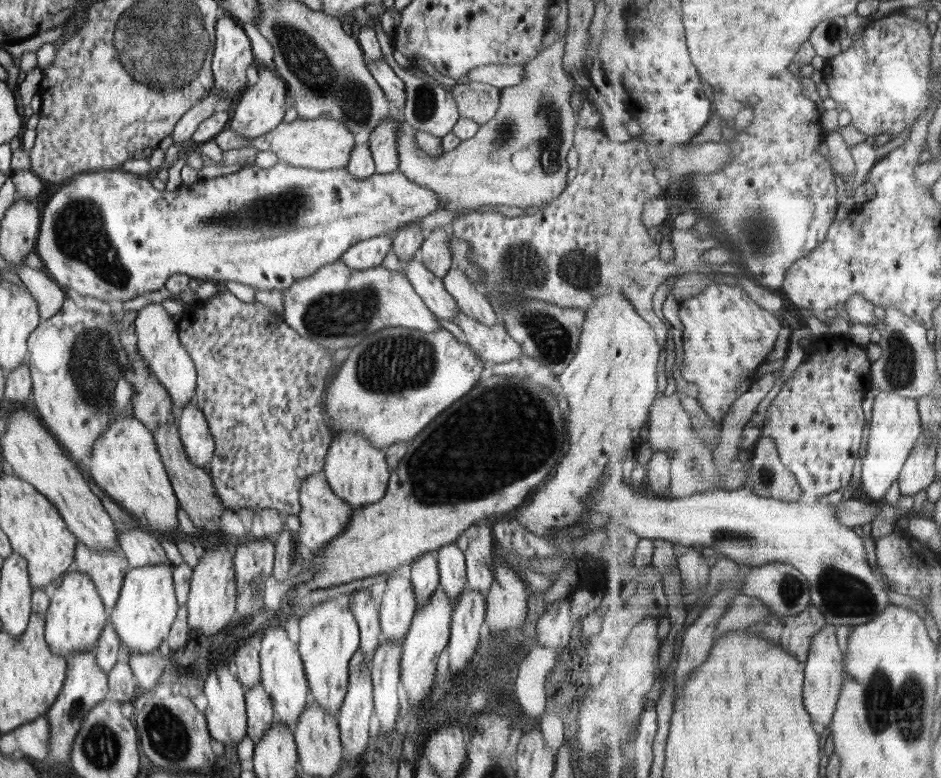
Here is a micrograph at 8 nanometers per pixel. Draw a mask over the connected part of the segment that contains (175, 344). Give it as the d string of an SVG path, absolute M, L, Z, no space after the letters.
M148 303L138 311L134 320L137 336L137 348L140 352L146 368L150 368L150 374L156 376L156 380L168 390L172 398L172 412L178 420L181 410L186 404L194 401L197 388L197 372L191 356L180 344L178 326L160 303Z

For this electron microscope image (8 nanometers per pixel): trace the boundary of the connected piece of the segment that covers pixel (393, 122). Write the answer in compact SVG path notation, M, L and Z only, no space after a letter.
M389 117L382 120L370 133L368 148L372 152L374 164L376 164L375 174L389 174L399 168L398 150L396 150L396 133L398 125L404 122Z

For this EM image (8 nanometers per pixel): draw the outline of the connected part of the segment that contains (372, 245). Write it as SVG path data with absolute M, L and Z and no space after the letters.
M376 235L375 237L358 241L342 253L339 258L348 268L352 270L366 270L381 265L386 254L392 250L393 238L387 235Z

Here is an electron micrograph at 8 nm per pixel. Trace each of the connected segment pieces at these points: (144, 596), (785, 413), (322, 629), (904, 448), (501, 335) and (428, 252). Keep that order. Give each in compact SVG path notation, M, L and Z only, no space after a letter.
M170 563L148 564L126 573L120 596L110 614L110 622L122 642L121 646L128 648L129 656L132 653L153 652L169 635L178 614L173 577L174 566Z
M847 344L846 348L825 350L824 347L815 347L816 354L808 362L798 367L795 375L789 379L778 396L768 408L761 437L768 436L776 440L783 461L798 475L807 498L826 497L836 490L842 490L852 484L858 458L862 456L864 440L866 440L866 426L868 414L864 410L864 400L868 391L875 384L872 362L868 349L861 346Z
M334 599L310 607L299 622L298 653L304 665L308 686L314 700L326 714L335 716L342 706L348 688L349 663L360 646L360 630L350 608L343 610Z
M880 391L874 403L871 435L867 453L863 461L862 486L876 498L883 502L888 496L890 488L900 482L903 470L912 452L924 435L925 422L923 421L920 402L917 398L888 391Z
M458 312L452 320L458 325L466 336L464 342L476 352L477 356L484 361L492 360L496 364L519 360L524 355L520 344L516 342L498 318L495 324L485 326L479 324L475 318L466 316L464 312Z
M436 228L430 236L425 238L424 242L419 248L418 255L424 266L434 274L434 276L443 279L452 266L452 252L448 246L448 239L450 239L450 229Z

